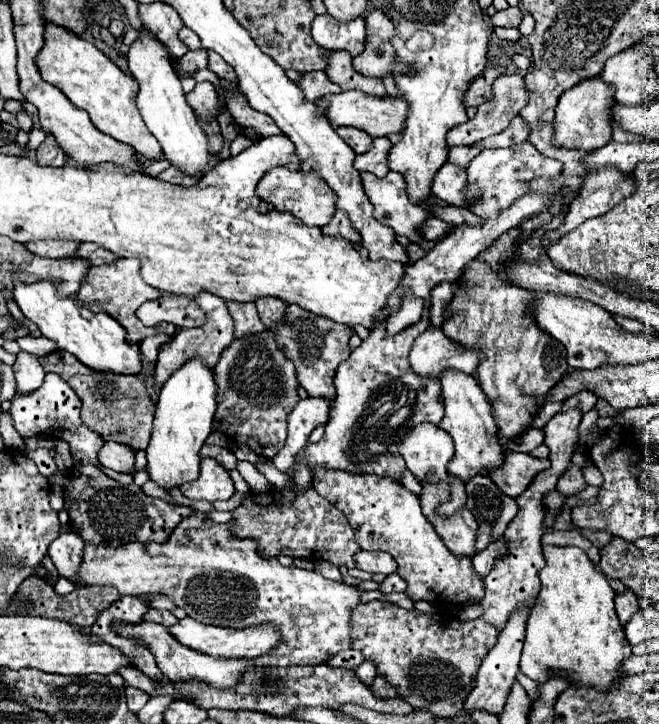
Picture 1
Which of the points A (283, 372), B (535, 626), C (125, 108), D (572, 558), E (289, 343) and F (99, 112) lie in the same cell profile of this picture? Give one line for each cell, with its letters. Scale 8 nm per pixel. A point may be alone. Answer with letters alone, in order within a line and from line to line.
A
B D
C F
E

